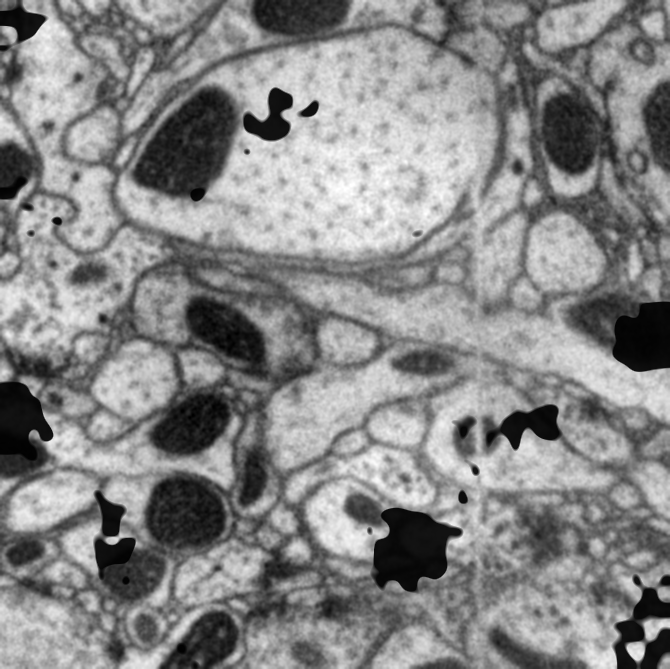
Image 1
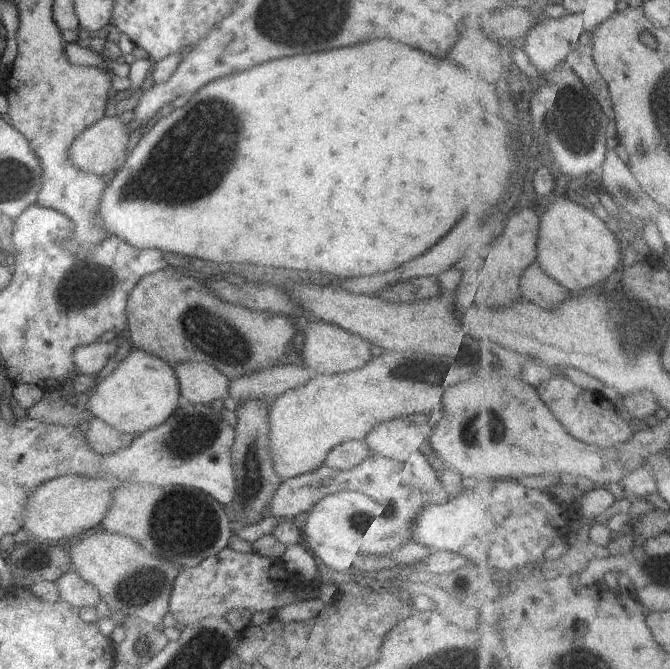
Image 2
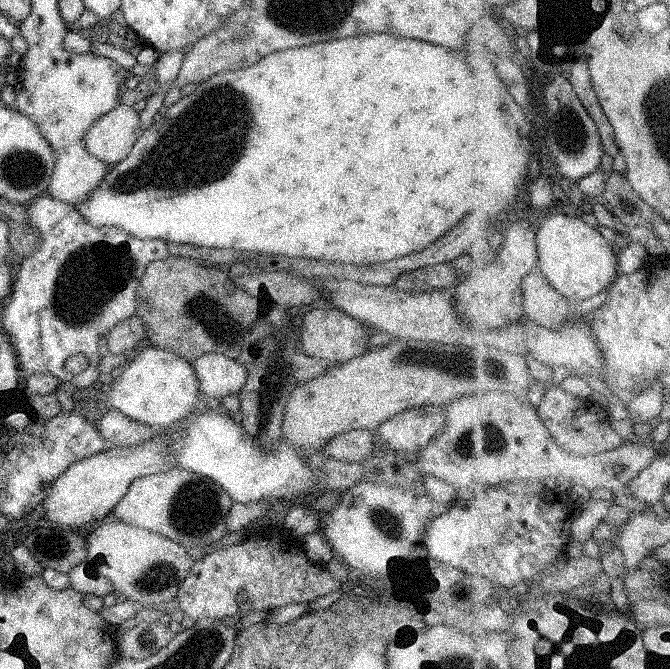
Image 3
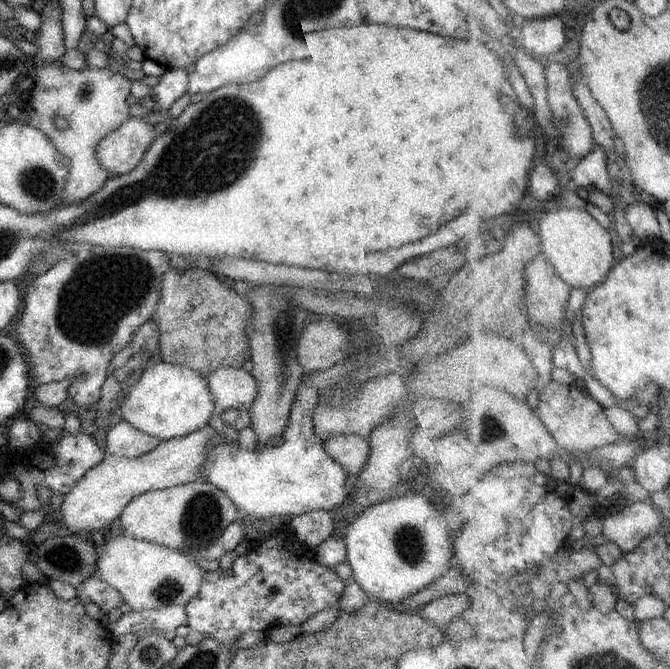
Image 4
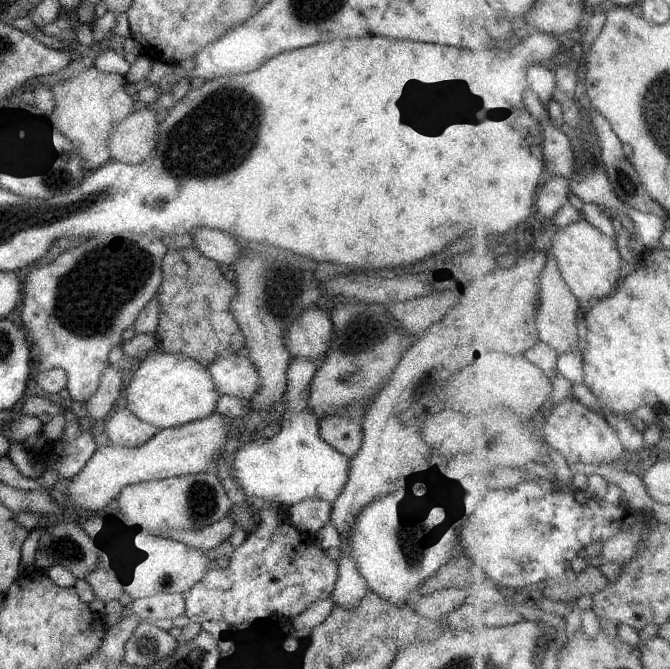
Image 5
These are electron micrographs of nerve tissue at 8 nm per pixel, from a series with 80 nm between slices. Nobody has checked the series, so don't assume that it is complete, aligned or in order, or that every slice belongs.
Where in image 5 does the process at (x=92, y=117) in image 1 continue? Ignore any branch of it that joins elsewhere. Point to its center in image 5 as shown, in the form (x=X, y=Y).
(x=131, y=141)

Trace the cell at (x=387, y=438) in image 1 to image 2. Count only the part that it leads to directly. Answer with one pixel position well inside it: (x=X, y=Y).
(x=403, y=440)

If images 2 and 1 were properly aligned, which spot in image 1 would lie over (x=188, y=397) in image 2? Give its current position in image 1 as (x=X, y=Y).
(x=193, y=386)

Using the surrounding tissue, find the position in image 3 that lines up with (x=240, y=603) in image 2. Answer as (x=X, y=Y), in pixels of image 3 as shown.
(x=245, y=592)

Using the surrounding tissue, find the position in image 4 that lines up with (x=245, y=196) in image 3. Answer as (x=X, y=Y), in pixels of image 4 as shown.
(x=249, y=208)

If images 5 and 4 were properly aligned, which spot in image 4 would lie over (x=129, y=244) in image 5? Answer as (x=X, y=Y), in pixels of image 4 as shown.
(x=133, y=256)

